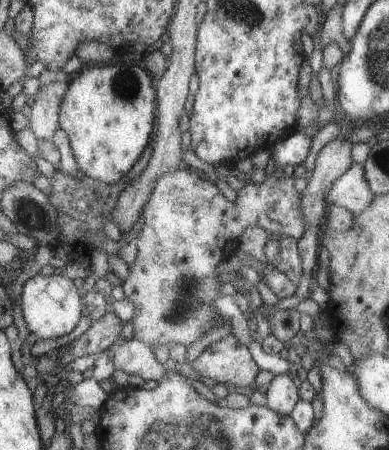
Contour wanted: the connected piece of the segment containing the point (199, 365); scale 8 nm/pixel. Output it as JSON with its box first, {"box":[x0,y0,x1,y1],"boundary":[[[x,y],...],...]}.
{"box":[191,334,258,388],"boundary":[[[232,334],[209,344],[191,363],[191,368],[202,376],[207,376],[216,384],[247,388],[257,376],[258,366],[253,362],[249,350],[240,344]]]}

